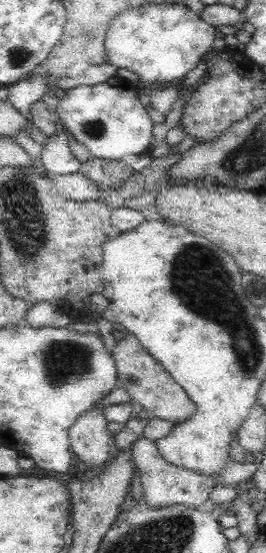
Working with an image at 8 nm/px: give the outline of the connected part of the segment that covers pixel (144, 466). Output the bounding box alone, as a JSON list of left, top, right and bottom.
[133,438,215,510]

